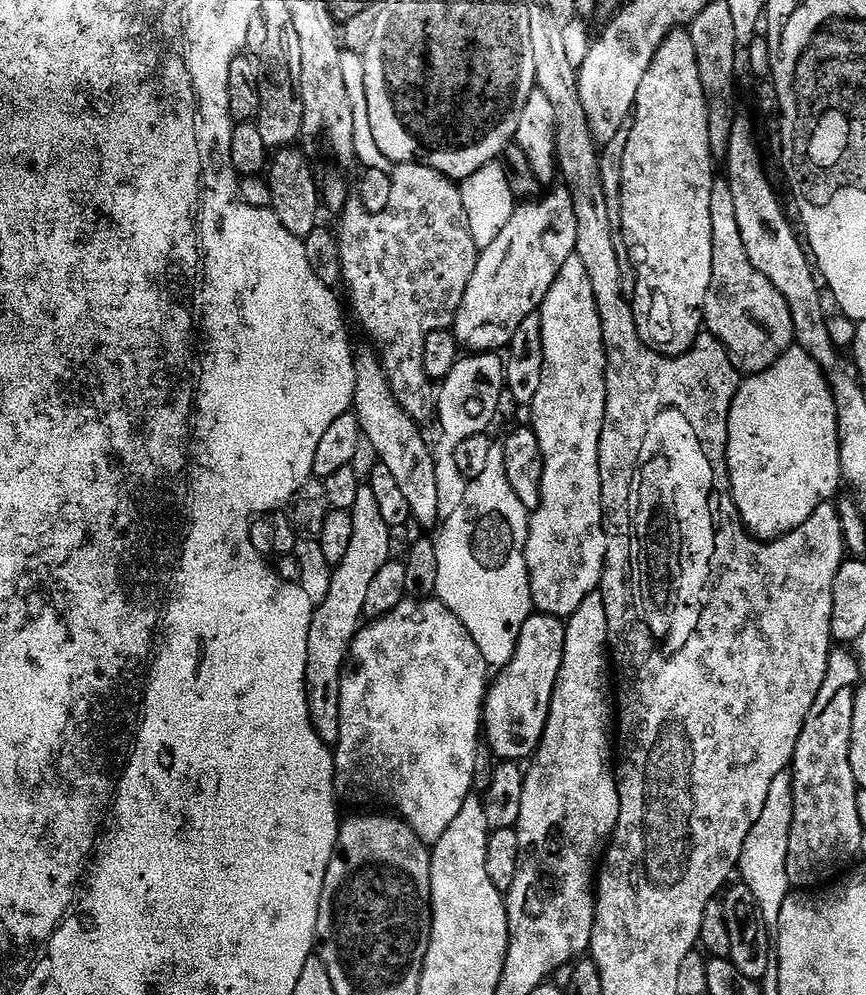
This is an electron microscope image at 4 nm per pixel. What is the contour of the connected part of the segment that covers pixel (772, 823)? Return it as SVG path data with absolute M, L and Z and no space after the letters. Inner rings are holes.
M785 771L778 774L774 782L770 782L770 794L766 794L766 806L762 806L762 814L758 817L758 822L754 822L754 830L750 830L738 861L739 879L748 887L750 894L754 894L760 912L766 918L779 917L782 902L786 902L790 891L786 874L786 850L790 842L791 825L792 778Z

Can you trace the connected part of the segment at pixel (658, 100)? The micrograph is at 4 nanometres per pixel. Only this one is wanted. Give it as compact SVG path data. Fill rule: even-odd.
M677 30L670 33L658 46L654 58L650 62L650 70L646 70L646 78L642 78L642 86L638 86L638 98L635 109L630 117L630 127L627 129L628 141L624 144L624 157L620 160L620 208L618 204L618 218L622 222L622 234L626 238L626 246L630 250L632 259L631 271L636 272L636 297L631 297L634 322L638 326L638 334L650 350L663 356L681 356L692 349L692 343L700 337L705 327L704 307L706 294L710 290L712 281L712 223L710 222L710 194L712 184L718 179L718 172L712 169L714 157L710 150L710 130L708 129L708 103L702 90L702 78L698 78L698 62L694 54L692 33L688 30Z

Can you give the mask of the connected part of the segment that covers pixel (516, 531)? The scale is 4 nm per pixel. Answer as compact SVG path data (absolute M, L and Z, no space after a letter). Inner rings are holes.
M493 446L486 470L479 476L468 481L466 499L462 506L450 514L439 525L440 537L435 537L436 553L438 554L438 586L435 599L440 600L460 619L462 626L470 630L470 638L478 642L478 650L482 650L482 658L486 658L489 669L505 668L514 658L514 650L518 646L518 634L522 634L522 626L534 614L530 578L524 551L528 537L528 521L530 514L510 486L510 478L506 478L506 462L504 449Z

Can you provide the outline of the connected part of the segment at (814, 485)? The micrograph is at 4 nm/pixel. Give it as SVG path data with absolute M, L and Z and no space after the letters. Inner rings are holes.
M793 346L788 351L783 352L772 366L765 372L757 372L749 375L741 383L736 391L736 397L730 410L728 419L728 477L732 483L732 497L736 503L736 509L740 512L740 518L744 521L744 527L756 537L757 540L765 542L769 540L778 540L781 536L787 536L796 528L809 520L818 510L818 506L833 499L832 495L842 488L842 477L840 475L840 439L838 438L838 422L836 421L836 407L832 397L832 387L828 385L828 378L823 370L816 365L814 358L806 354L799 346Z

